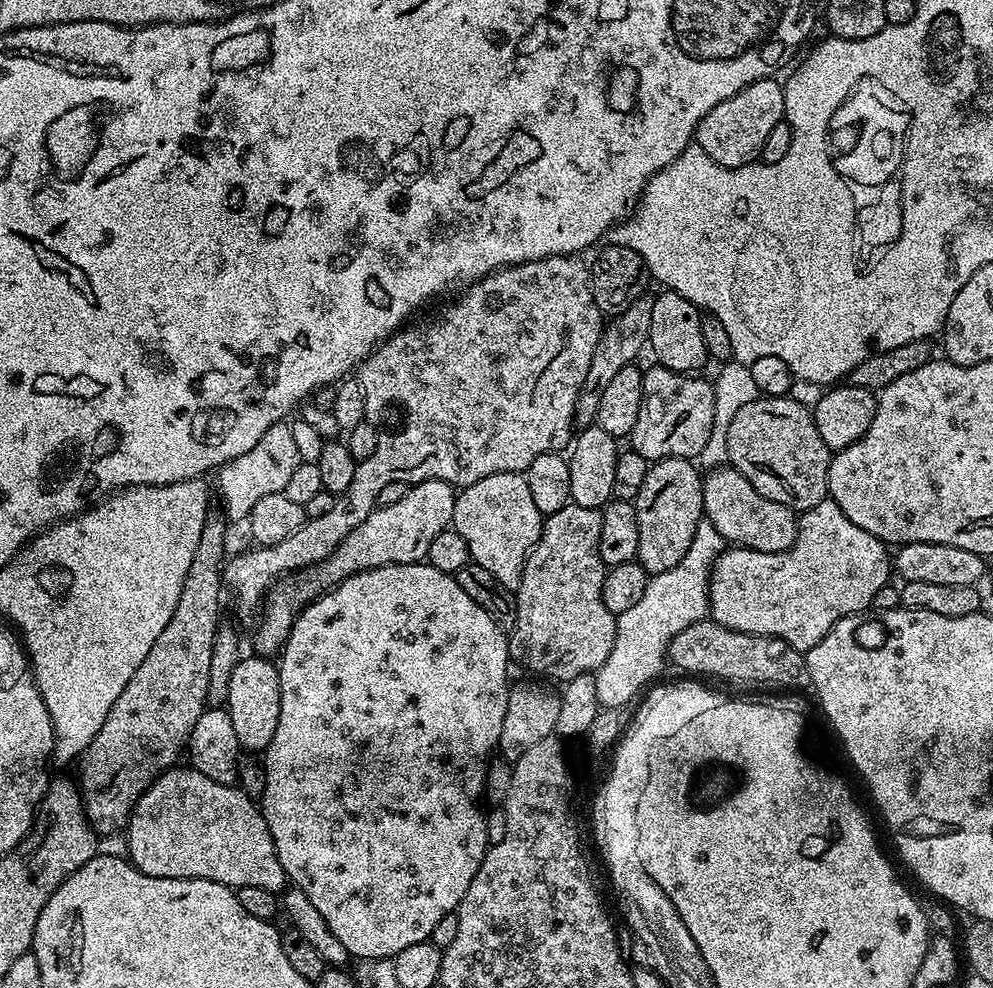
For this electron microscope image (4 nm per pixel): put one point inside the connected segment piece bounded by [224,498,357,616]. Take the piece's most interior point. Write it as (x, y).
(249, 576)

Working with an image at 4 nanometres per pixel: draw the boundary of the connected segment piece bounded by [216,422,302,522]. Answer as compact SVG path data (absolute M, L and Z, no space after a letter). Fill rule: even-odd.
M281 422L270 426L270 430L258 438L258 446L254 446L254 450L246 450L246 454L234 458L219 469L217 476L220 477L216 484L220 487L220 500L224 503L223 515L229 521L247 521L250 510L254 510L254 502L258 502L258 498L266 498L266 494L284 491L286 482L290 482L301 462L291 423Z

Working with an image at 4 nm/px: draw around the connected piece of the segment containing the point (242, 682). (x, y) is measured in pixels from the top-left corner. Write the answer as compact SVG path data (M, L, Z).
M260 654L245 655L234 666L228 684L226 707L230 714L230 722L234 722L234 734L238 734L241 749L248 754L260 754L274 738L274 730L278 730L278 714L280 713L280 670L271 659Z

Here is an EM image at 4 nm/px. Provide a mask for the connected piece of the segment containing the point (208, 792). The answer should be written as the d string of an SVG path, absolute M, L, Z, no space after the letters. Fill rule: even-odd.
M173 766L160 773L152 785L132 806L126 825L128 832L127 859L142 874L175 880L213 880L235 890L242 886L262 886L277 894L286 888L282 862L274 850L270 830L257 801L238 786L219 784L197 768Z

